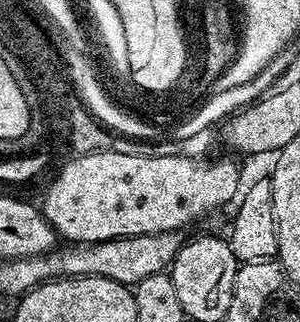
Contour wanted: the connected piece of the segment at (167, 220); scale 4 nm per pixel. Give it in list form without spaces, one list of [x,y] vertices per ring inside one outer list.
[[[83,152],[80,158],[65,160],[59,167],[60,174],[49,183],[44,193],[42,212],[57,238],[82,245],[147,233],[175,233],[183,230],[183,225],[222,208],[232,196],[237,196],[241,188],[240,169],[234,162],[207,161],[204,157],[143,157],[111,152]]]

